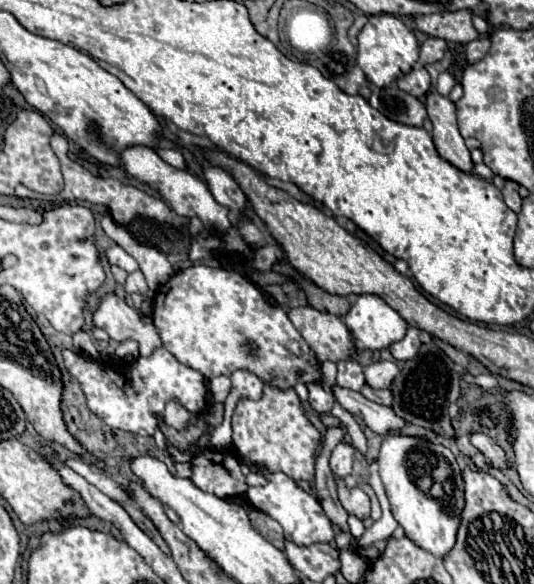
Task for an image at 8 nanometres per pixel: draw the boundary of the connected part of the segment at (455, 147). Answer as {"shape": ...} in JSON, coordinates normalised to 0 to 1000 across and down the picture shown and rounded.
{"shape":[[[820,158],[798,161],[798,188],[809,205],[809,236],[820,264],[869,295],[884,295],[880,260],[854,212],[854,178]]]}

